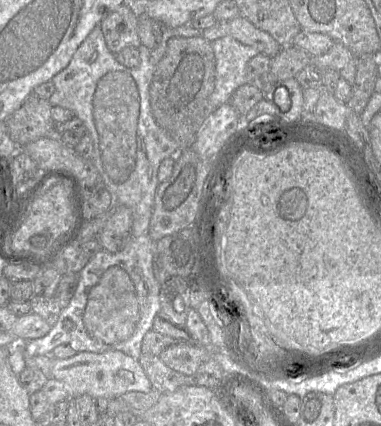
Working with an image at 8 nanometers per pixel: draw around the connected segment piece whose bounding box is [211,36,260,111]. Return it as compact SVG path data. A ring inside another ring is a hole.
M231 36L211 42L215 59L215 89L211 96L211 109L231 101L235 91L247 84L247 64L260 51L237 41Z

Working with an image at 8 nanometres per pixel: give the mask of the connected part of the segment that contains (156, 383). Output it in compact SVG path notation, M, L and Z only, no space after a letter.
M142 354L138 359L152 389L161 393L174 392L182 386L197 385L194 376L186 376L166 366L159 358L151 354Z

